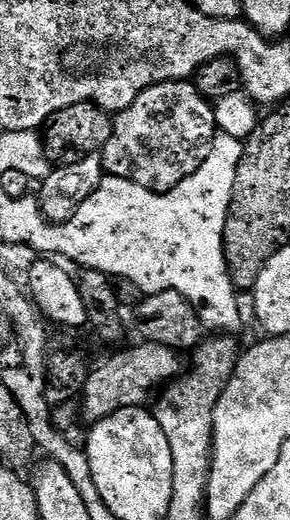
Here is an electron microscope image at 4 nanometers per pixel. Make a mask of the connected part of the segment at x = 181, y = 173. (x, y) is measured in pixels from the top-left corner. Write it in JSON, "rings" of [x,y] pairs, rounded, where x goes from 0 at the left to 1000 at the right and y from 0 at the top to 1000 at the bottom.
{"rings":[[[669,156],[559,158],[472,185],[445,208],[393,221],[383,260],[355,279],[348,302],[359,329],[386,342],[428,342],[459,354],[486,354],[503,365],[593,365],[624,346],[666,338],[728,290],[728,273],[748,256],[741,213],[731,198],[703,188]]]}

